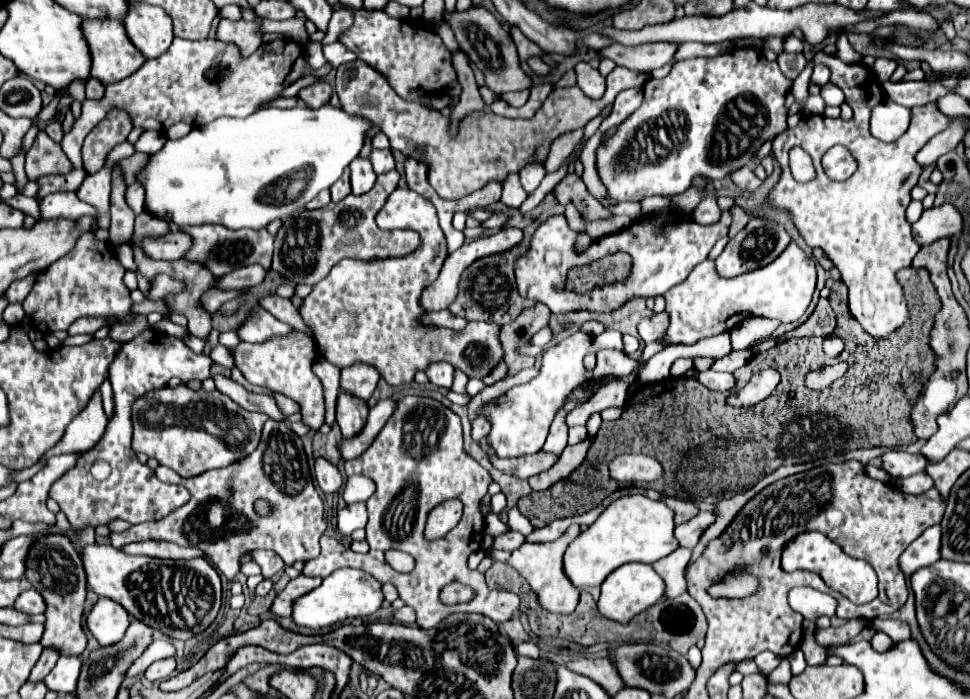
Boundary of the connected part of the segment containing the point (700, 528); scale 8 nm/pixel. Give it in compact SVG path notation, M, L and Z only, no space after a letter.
M700 512L700 514L694 516L690 522L676 526L674 536L676 536L678 544L680 544L682 548L694 548L696 542L698 542L698 538L700 538L700 534L704 532L704 528L706 528L712 520L714 520L714 514L712 514L712 512Z

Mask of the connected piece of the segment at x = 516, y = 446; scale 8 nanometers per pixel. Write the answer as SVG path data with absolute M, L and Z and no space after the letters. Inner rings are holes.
M588 320L582 324L582 330L586 332L576 332L562 340L560 344L552 346L552 368L540 368L538 378L524 386L516 386L508 390L502 398L496 398L484 406L484 410L490 414L492 430L490 430L490 444L496 450L496 456L500 458L518 458L524 454L536 454L546 436L548 428L556 416L556 410L560 408L562 400L566 394L578 386L580 382L588 380L588 370L582 366L582 358L586 354L596 354L598 350L604 348L614 348L618 352L624 352L624 342L622 334L618 330L606 330L602 322ZM606 330L606 332L604 332ZM590 334L600 334L600 336L590 336Z

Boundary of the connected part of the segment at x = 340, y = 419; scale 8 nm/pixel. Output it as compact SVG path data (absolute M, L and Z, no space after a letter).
M340 390L338 402L336 402L336 422L342 428L342 436L350 438L358 434L364 426L364 420L368 416L368 406L358 396L352 396L346 390Z

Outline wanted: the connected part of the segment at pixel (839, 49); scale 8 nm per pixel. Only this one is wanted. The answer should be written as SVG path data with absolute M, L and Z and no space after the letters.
M846 33L845 36L839 34L836 42L836 56L847 64L859 63L862 60L862 55L853 49Z

